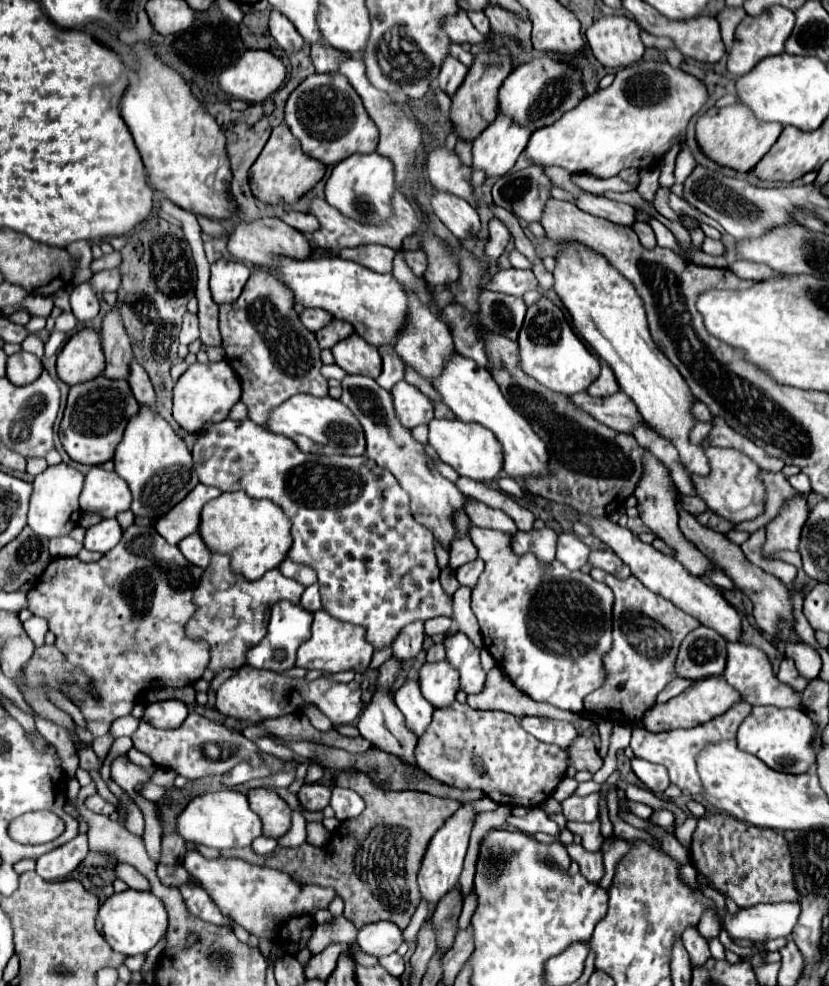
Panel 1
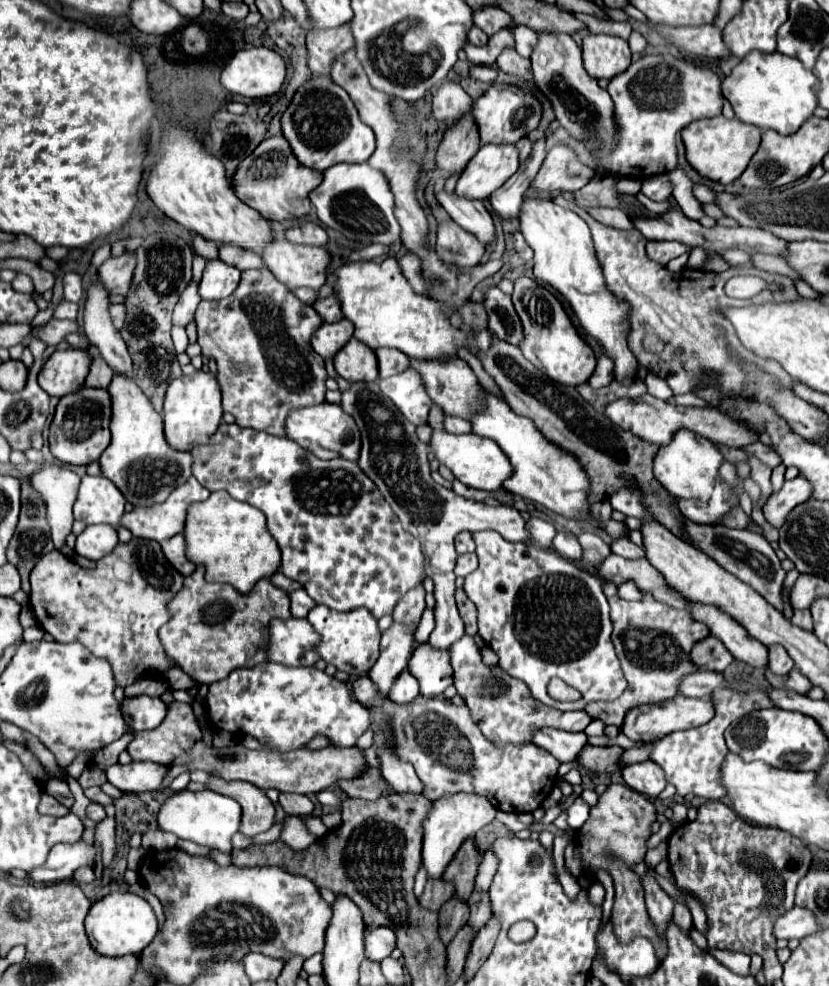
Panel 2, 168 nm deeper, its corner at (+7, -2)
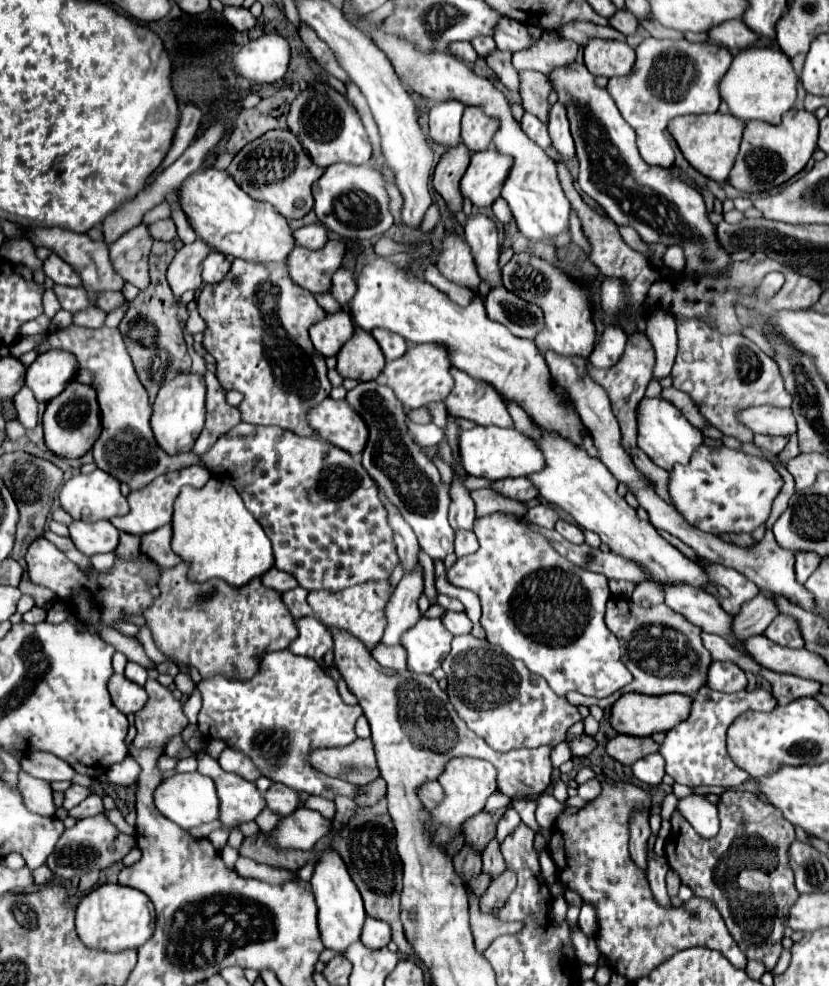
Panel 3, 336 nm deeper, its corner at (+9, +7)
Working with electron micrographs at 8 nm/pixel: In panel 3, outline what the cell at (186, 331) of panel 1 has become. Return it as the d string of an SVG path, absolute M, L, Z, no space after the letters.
M197 238L193 244L183 246L175 254L175 258L167 270L167 282L177 298L183 296L187 290L193 290L193 292L201 290L201 286L203 286L201 262L209 252L211 252L211 248L201 238Z

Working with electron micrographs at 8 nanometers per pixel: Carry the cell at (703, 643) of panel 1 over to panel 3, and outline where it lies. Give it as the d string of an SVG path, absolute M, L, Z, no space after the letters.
M759 594L749 604L745 604L745 612L741 612L741 616L733 618L731 634L735 636L737 642L745 640L745 638L749 638L753 634L763 634L765 628L771 624L771 620L777 614L779 612L777 612L773 600Z

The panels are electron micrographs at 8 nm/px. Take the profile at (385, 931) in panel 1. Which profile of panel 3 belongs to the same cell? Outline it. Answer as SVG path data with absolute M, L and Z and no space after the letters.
M367 918L361 932L361 942L371 950L385 948L391 942L391 926L385 924L383 920Z

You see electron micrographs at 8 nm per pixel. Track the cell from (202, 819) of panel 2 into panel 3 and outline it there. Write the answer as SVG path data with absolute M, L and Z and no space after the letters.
M199 772L193 774L175 774L159 784L155 790L155 806L157 810L179 824L183 830L191 826L201 826L205 822L219 820L219 796L215 790L215 782L207 776L201 776Z

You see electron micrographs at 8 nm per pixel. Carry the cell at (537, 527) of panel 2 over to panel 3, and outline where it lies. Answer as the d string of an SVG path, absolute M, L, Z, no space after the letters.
M537 504L537 506L533 506L533 508L525 514L525 518L527 518L529 522L541 524L543 528L553 528L555 522L557 522L557 512L555 512L553 508L549 508L549 506Z

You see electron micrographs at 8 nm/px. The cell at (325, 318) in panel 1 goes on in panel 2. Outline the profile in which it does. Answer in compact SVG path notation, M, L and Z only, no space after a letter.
M335 295L319 299L313 307L315 307L317 313L321 313L321 317L325 319L325 323L335 323L335 321L343 319L343 311L339 309L339 299Z

